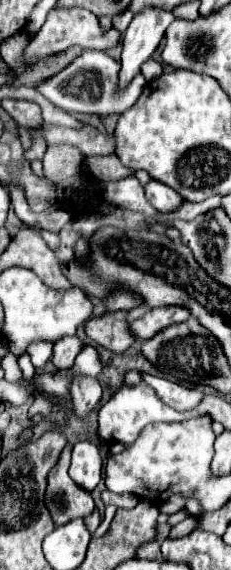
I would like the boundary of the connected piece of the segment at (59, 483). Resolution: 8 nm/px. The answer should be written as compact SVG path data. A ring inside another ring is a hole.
M66 445L60 455L60 461L48 475L46 507L50 509L56 525L64 525L72 519L84 519L94 511L92 495L80 485L74 485L74 481L68 475L70 451L72 447Z

